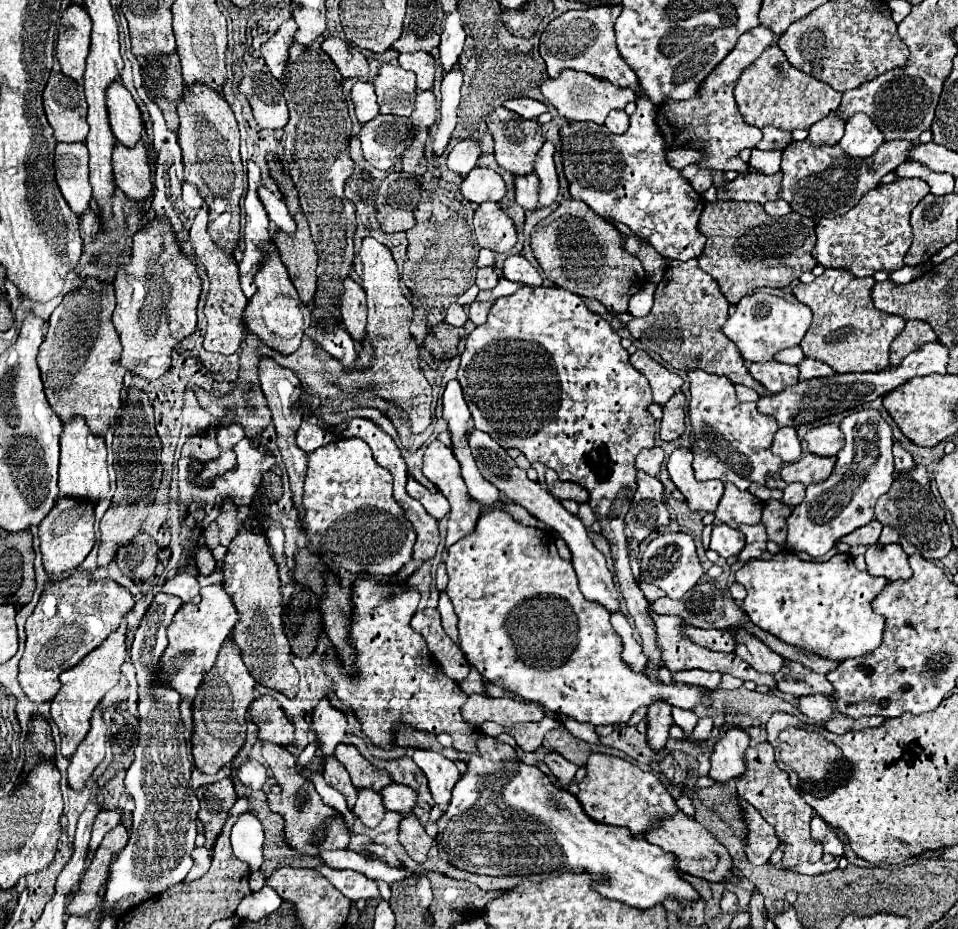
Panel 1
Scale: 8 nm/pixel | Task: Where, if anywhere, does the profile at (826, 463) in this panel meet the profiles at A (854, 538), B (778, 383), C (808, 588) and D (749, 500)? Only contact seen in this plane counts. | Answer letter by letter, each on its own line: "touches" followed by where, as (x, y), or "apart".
A: apart
B: apart
C: apart
D: apart

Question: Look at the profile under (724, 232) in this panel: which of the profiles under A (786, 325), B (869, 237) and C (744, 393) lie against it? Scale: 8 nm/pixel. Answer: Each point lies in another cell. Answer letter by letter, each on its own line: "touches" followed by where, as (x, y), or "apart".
A: touches (744, 296)
B: touches (814, 244)
C: apart

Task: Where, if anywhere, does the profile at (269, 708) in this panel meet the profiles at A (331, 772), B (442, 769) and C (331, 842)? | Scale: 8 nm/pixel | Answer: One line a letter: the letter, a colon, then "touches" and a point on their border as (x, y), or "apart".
A: apart
B: apart
C: touches (272, 743)

